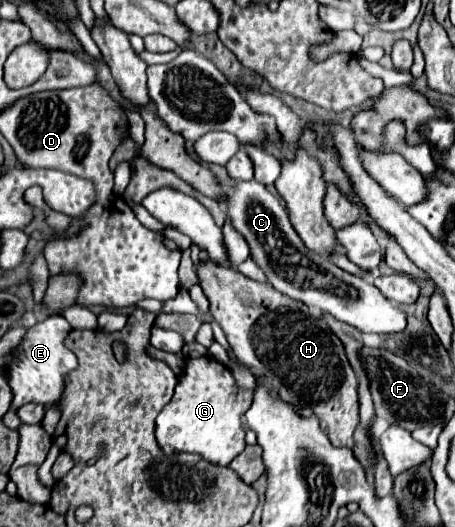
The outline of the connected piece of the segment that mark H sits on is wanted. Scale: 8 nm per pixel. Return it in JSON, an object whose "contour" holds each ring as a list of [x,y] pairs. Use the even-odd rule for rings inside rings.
{"contour":[[[211,260],[199,262],[197,278],[207,300],[211,302],[211,316],[223,328],[237,360],[263,374],[269,386],[287,404],[295,408],[311,406],[313,414],[327,424],[327,436],[333,446],[353,448],[353,430],[360,416],[361,426],[371,440],[379,464],[373,482],[375,494],[385,498],[393,488],[393,476],[387,470],[387,462],[381,456],[373,432],[376,417],[369,391],[369,378],[358,356],[358,350],[363,346],[363,333],[336,320],[329,313],[323,312],[321,316],[324,320],[321,320],[317,308],[309,308],[297,300],[291,300],[289,296],[283,296],[271,288],[271,284],[255,282],[241,272],[219,266]],[[349,362],[360,376],[359,402],[357,378]]]}

